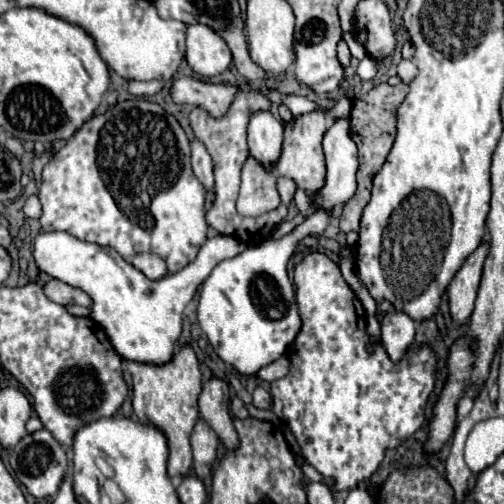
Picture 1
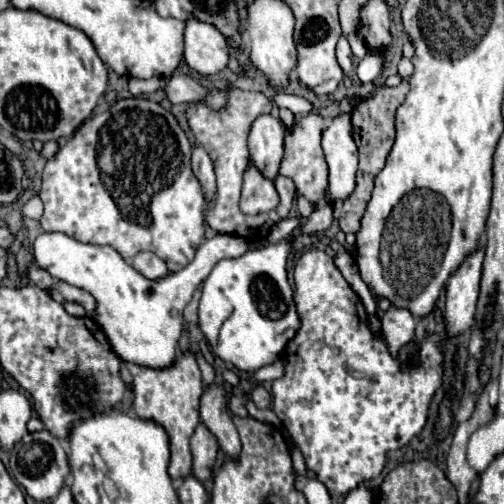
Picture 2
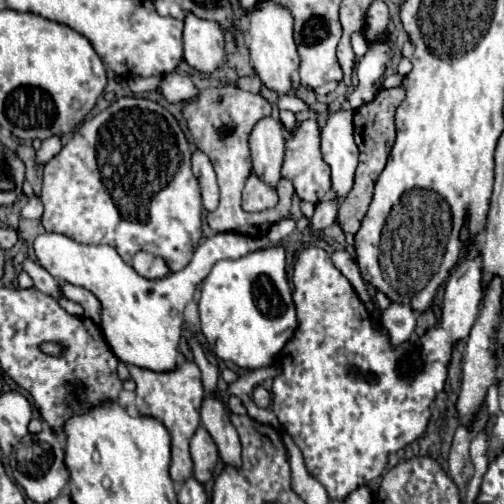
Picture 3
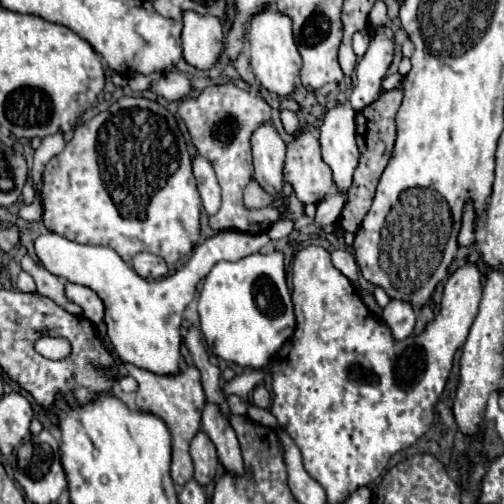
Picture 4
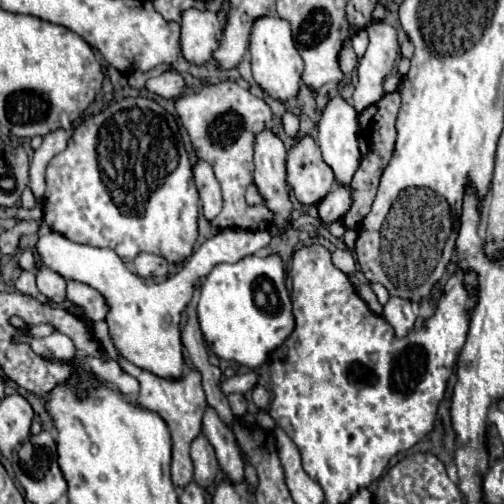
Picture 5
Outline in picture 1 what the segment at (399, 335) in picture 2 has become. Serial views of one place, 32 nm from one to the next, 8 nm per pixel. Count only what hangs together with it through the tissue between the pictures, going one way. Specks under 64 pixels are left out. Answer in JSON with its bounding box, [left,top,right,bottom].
[382,312,414,362]

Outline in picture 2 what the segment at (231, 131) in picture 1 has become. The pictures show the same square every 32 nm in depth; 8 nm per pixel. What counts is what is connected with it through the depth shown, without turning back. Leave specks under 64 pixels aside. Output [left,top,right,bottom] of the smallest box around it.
[186,88,292,242]

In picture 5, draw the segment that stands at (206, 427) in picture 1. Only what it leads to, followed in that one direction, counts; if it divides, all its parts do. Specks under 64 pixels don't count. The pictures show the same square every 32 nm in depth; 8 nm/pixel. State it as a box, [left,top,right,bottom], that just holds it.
[190,434,218,488]

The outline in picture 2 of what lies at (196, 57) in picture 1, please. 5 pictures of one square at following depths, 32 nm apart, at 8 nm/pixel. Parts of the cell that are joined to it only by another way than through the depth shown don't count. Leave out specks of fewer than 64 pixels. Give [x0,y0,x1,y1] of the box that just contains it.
[184,20,230,76]

